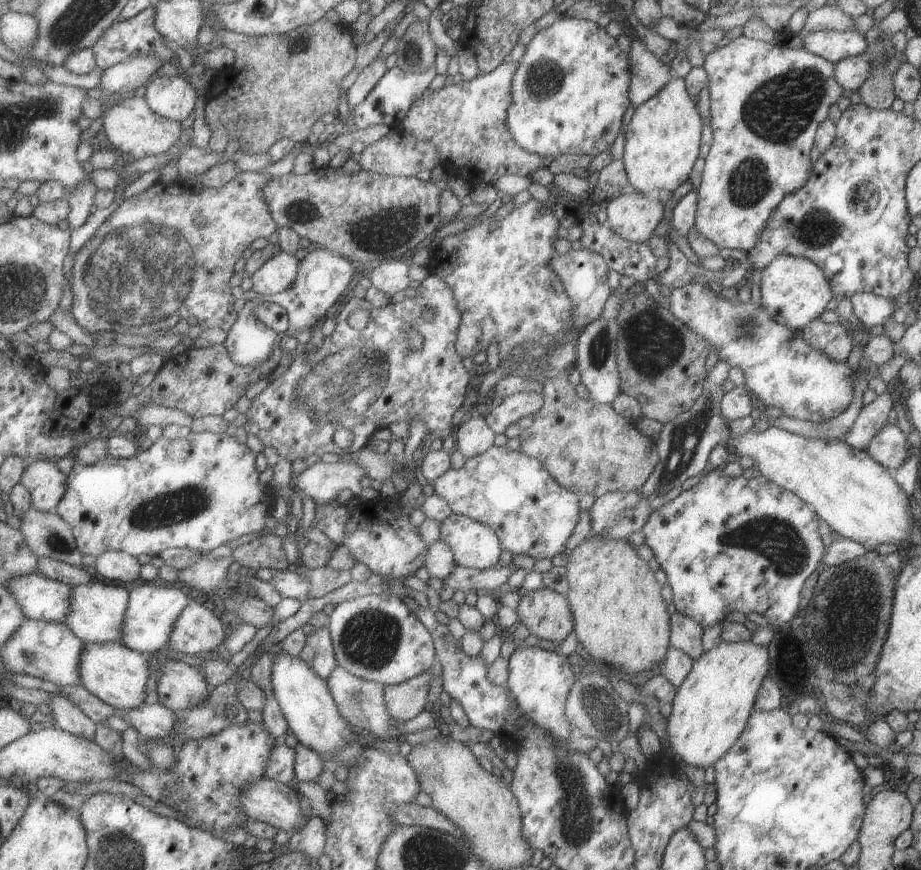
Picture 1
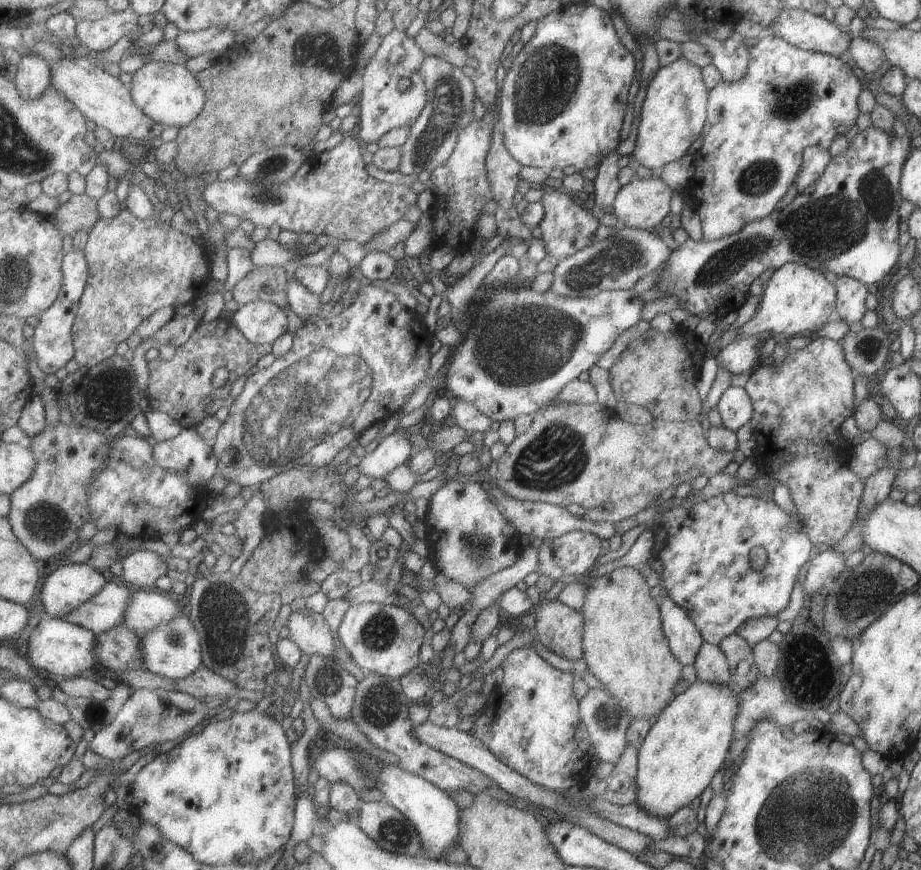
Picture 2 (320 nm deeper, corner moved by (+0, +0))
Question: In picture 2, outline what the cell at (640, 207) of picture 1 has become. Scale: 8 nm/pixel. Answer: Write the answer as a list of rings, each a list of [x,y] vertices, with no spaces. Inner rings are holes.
[[[655,175],[620,185],[611,208],[617,222],[652,231],[669,214],[671,188]]]

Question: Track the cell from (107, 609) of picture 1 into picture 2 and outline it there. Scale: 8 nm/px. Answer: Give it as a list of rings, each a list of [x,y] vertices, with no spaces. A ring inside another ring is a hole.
[[[87,563],[61,565],[43,581],[45,615],[59,618],[91,600],[107,584],[105,576]]]

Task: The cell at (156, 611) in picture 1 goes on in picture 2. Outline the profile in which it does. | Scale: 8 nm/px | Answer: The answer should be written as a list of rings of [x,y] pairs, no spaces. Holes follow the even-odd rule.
[[[115,582],[107,583],[91,600],[74,611],[61,616],[67,622],[79,625],[99,636],[119,623],[125,623],[125,611],[130,603],[134,589]]]

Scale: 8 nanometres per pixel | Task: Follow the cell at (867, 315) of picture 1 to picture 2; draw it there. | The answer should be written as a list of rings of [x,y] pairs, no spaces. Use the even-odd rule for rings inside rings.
[[[838,276],[834,282],[836,305],[834,315],[850,325],[859,321],[865,309],[866,285],[848,276]]]

